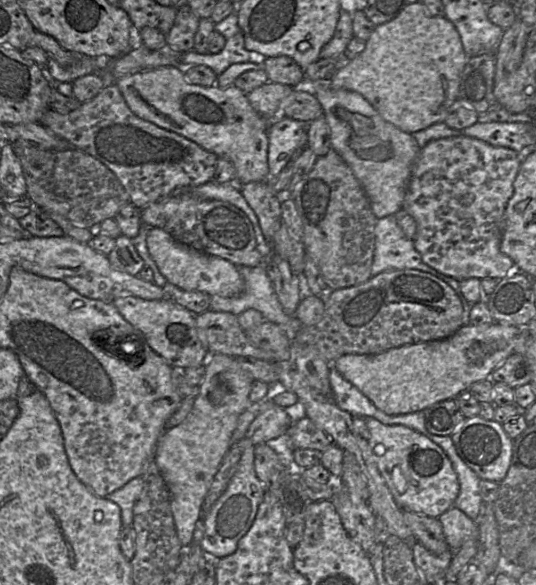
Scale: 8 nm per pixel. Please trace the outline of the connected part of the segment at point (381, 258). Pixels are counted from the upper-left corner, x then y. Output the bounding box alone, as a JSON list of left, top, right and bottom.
[370,215,472,325]

